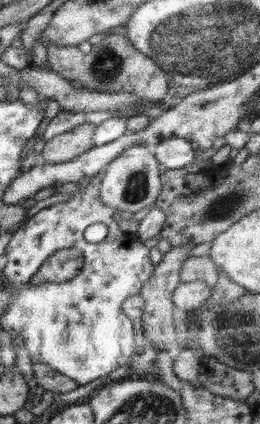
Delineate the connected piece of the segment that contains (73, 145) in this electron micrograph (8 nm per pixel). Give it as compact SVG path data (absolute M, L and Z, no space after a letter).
M86 123L58 136L47 137L39 159L45 163L67 163L87 153L92 148L95 129L95 124Z

